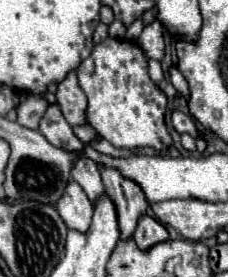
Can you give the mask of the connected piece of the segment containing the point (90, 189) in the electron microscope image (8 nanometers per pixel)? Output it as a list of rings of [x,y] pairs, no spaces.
[[[80,157],[72,169],[72,179],[84,189],[84,193],[88,195],[88,199],[92,201],[92,205],[104,195],[104,185],[100,179],[100,171],[96,167],[94,161]]]

